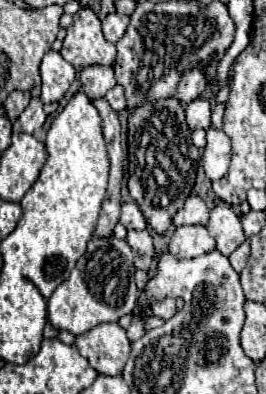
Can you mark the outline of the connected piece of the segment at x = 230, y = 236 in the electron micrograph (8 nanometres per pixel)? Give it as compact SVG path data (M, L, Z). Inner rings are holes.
M217 205L211 209L207 231L217 241L217 251L223 255L231 255L247 239L237 213L227 205Z

